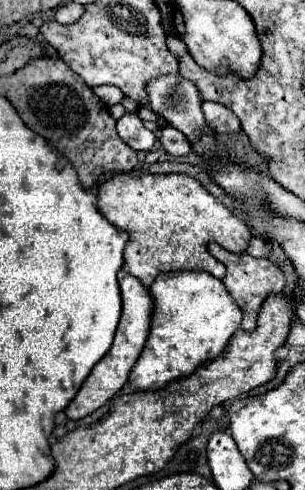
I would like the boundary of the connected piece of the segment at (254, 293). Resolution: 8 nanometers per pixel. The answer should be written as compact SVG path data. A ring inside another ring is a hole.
M209 243L207 245L211 255L215 255L217 261L221 261L225 267L227 267L227 275L223 279L223 285L227 287L229 295L235 299L237 307L243 311L243 323L241 323L241 329L243 331L253 331L255 329L255 321L257 321L257 313L263 305L263 301L269 297L269 295L277 295L283 291L285 287L285 275L281 271L281 267L269 259L255 259L251 257L249 253L231 253L227 249L223 249L221 245L217 243Z

